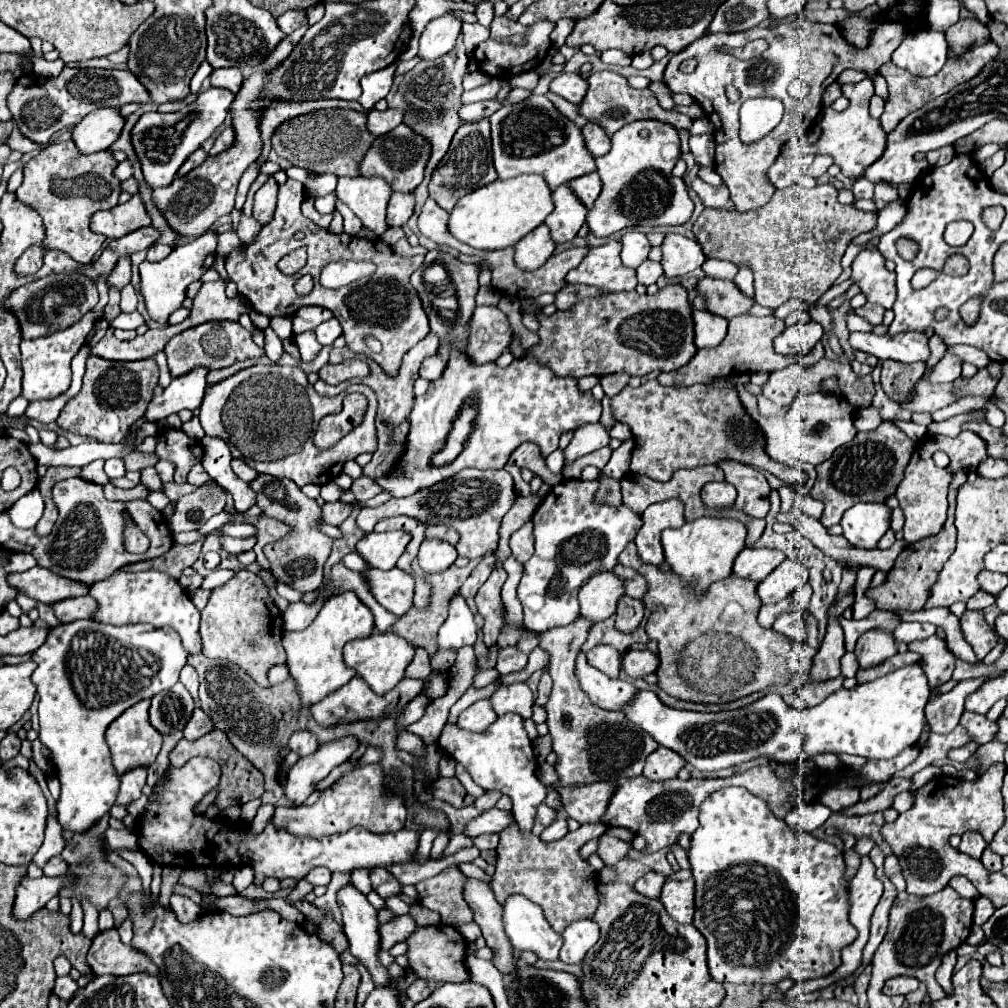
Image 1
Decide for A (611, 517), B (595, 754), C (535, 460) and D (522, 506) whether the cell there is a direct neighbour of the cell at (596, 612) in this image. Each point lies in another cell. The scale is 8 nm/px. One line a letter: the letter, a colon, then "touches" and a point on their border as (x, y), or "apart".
A: touches (584, 583)
B: touches (586, 618)
C: apart
D: apart

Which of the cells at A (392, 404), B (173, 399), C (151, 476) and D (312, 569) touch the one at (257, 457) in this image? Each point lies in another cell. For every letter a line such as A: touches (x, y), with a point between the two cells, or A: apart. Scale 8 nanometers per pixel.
A: touches (375, 396)
B: touches (203, 396)
C: apart
D: touches (282, 478)

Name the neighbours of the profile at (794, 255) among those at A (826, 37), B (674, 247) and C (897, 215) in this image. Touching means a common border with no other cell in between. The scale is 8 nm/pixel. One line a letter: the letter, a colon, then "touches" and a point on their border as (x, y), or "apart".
A: touches (756, 207)
B: touches (701, 248)
C: touches (866, 232)

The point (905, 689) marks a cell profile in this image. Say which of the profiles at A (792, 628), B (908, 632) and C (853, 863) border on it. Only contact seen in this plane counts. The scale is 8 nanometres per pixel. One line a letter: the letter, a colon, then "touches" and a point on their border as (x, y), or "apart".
A: apart
B: apart
C: apart

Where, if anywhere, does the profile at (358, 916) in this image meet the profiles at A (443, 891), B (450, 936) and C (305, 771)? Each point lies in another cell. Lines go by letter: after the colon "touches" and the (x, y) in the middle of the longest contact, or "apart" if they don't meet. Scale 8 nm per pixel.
A: apart
B: apart
C: apart

